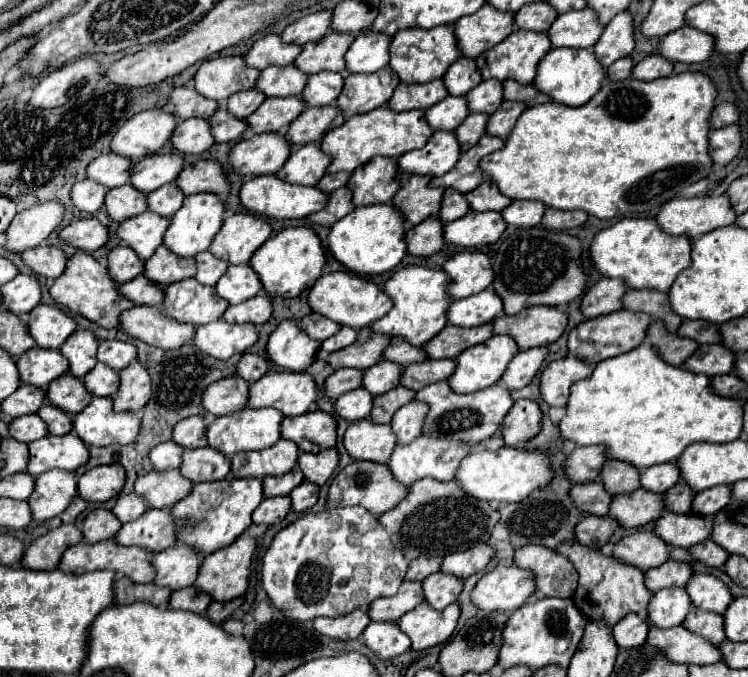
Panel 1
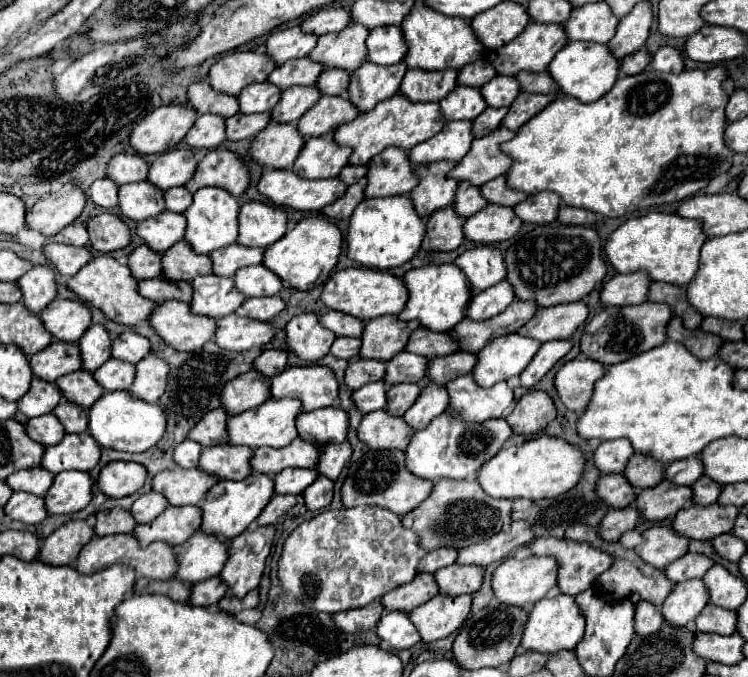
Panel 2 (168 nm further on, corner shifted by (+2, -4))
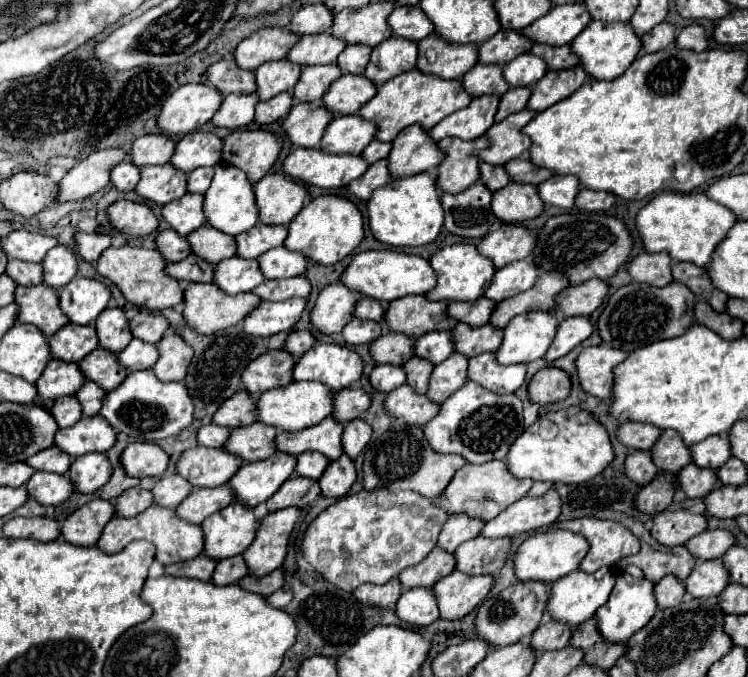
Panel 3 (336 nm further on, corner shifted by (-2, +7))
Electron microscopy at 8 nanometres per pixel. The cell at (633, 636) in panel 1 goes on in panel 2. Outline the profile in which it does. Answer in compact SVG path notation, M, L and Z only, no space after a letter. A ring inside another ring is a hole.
M640 601L636 605L636 633L638 635L652 635L660 629L662 623L664 623L664 617L658 605L650 601Z

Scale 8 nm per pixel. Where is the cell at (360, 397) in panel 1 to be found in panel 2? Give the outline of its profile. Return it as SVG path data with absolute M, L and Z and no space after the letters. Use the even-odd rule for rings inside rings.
M384 381L366 383L364 387L354 391L352 399L356 401L356 405L362 413L372 413L376 409L384 409L386 407L386 383Z

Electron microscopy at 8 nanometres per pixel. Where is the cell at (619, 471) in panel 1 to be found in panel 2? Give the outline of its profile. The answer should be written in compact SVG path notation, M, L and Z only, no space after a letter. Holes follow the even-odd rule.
M634 453L630 457L630 463L628 463L624 475L628 477L628 481L634 487L648 489L648 487L656 487L658 483L662 483L662 479L664 479L664 467L666 465L656 463L656 459L648 459L648 455Z

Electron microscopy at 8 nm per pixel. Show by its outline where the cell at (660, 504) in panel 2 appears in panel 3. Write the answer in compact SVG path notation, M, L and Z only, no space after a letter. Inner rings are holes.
M688 464L676 474L676 486L686 494L686 498L702 498L716 486L716 474L714 470L696 468L694 464Z

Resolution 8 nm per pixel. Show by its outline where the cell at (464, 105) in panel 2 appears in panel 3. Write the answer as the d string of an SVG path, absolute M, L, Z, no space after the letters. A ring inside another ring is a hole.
M476 64L470 72L462 76L462 88L472 98L496 94L502 96L508 90L508 84L502 78L502 68L494 64Z

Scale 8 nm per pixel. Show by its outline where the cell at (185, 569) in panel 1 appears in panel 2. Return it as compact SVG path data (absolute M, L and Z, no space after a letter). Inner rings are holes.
M196 531L178 551L178 573L176 577L188 585L218 575L228 559L228 541L216 539L216 535L204 535Z

